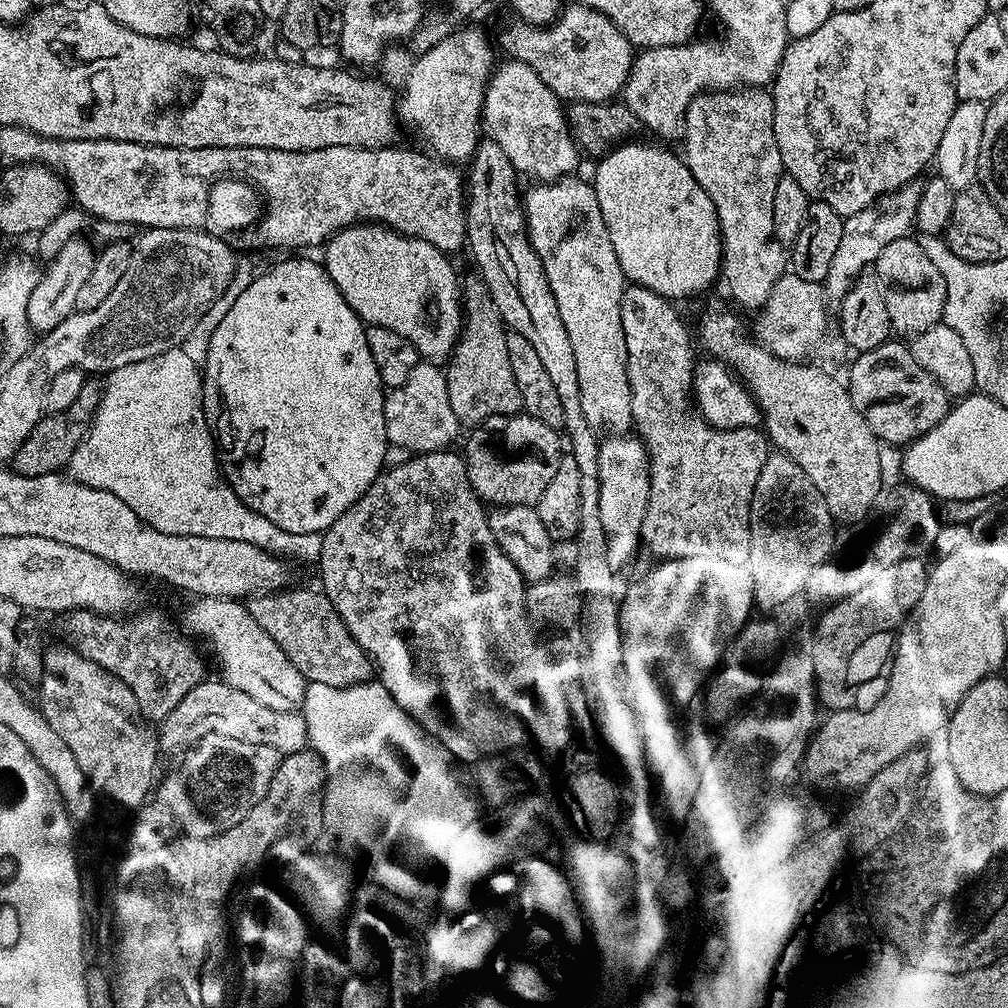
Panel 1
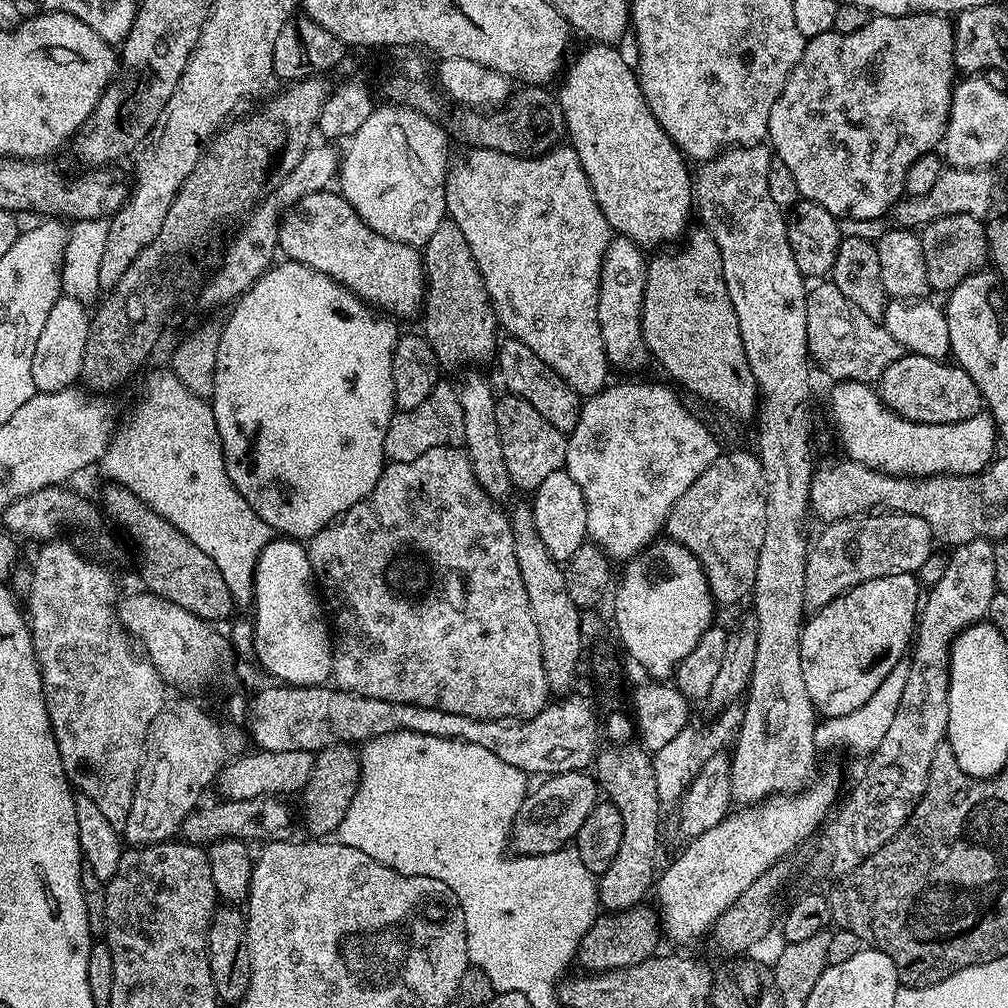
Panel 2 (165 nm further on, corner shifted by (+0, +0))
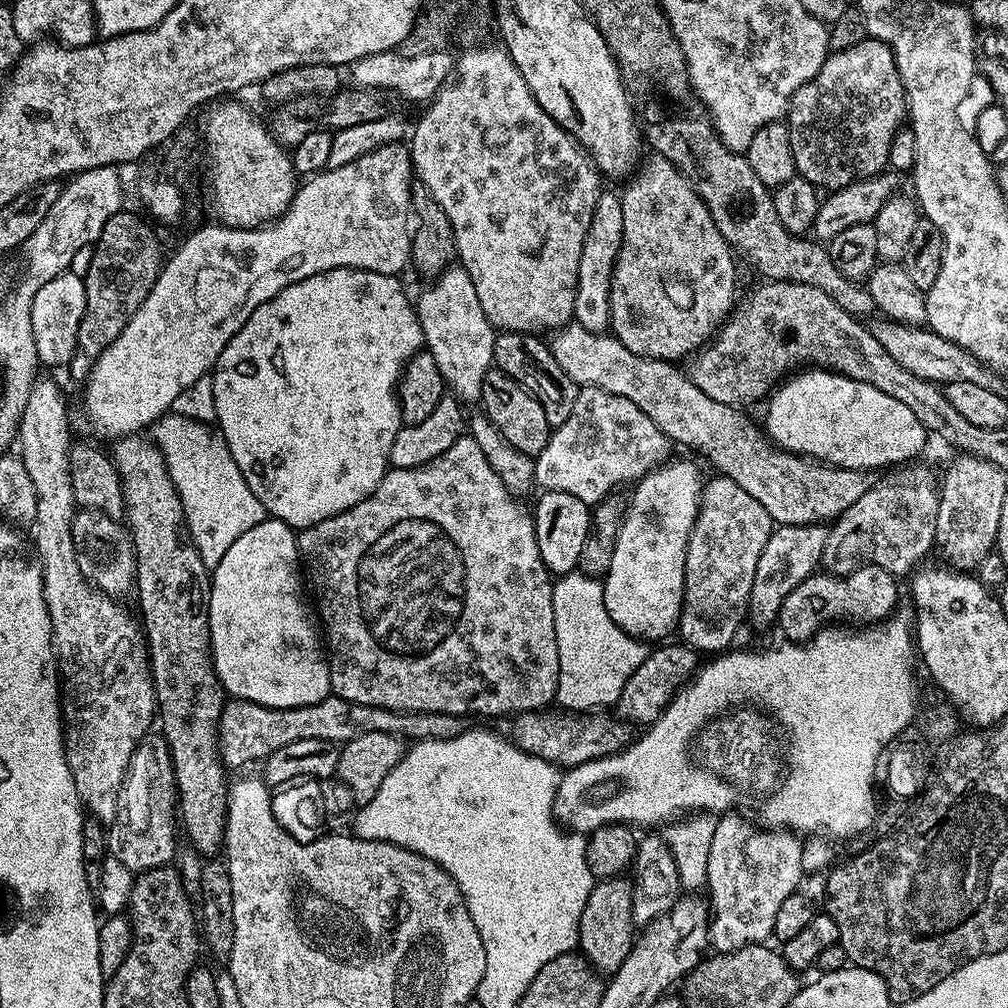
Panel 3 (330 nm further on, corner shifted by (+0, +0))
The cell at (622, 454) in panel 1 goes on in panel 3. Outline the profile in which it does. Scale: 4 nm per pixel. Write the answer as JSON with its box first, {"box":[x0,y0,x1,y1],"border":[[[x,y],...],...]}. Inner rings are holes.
{"box":[535,387,674,506],"border":[[[581,387],[576,393],[574,410],[562,426],[554,429],[552,437],[548,440],[548,445],[535,456],[535,483],[541,489],[549,492],[565,492],[574,494],[582,503],[595,506],[601,500],[606,499],[612,493],[615,493],[627,480],[638,482],[651,472],[652,469],[660,467],[669,459],[668,451],[674,448],[673,441],[668,439],[666,433],[658,430],[654,422],[630,398],[622,398],[618,394],[610,394],[601,388]]]}

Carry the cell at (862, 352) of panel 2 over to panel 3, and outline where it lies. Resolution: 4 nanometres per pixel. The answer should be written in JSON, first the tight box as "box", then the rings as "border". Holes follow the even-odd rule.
{"box":[871,318,1001,391],"border":[[[880,318],[877,324],[871,325],[871,329],[878,338],[878,342],[886,346],[886,354],[890,354],[894,362],[910,370],[910,374],[918,374],[918,378],[941,386],[954,382],[974,382],[977,386],[986,386],[986,390],[1001,391],[1001,373],[993,368],[987,368],[981,360],[974,358],[966,350],[962,350],[962,346],[954,346],[954,342],[942,338],[927,326],[909,326],[900,324],[897,320]]]}

